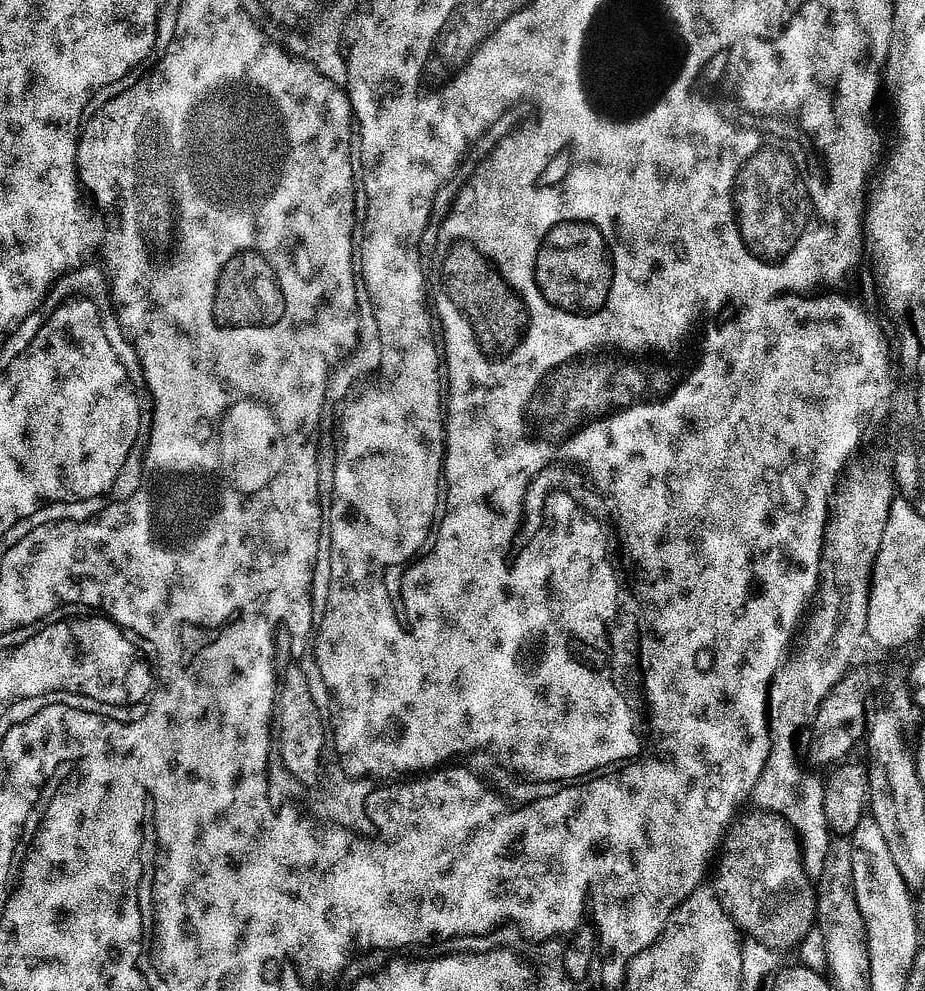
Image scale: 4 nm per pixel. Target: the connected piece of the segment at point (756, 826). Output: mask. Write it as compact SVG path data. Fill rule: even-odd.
M764 811L768 812L748 812L745 816L743 813L724 833L722 847L714 864L714 891L741 933L749 932L752 935L749 937L755 943L764 944L769 950L779 953L778 951L784 952L787 948L799 949L808 931L817 923L816 885L808 869L804 867L804 853L796 829L779 811Z

